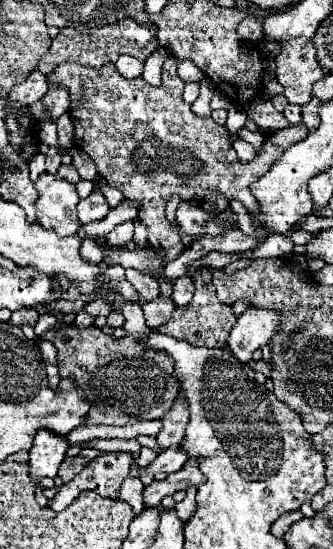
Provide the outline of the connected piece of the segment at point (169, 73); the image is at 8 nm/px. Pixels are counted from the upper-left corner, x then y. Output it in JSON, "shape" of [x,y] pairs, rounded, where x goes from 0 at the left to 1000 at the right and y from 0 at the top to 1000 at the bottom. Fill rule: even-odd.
{"shape":[[[517,102],[492,113],[480,157],[450,157],[420,138],[396,142],[396,146],[366,142],[342,117],[318,117],[300,128],[276,128],[276,124],[240,120],[228,113],[174,120],[144,138],[144,149],[192,153],[198,160],[210,160],[216,179],[240,175],[240,171],[252,175],[252,189],[234,200],[216,200],[216,208],[210,208],[210,215],[222,222],[222,262],[228,262],[228,270],[252,273],[282,291],[294,321],[306,321],[330,339],[354,342],[372,353],[372,361],[408,364],[420,372],[420,386],[414,386],[408,401],[420,401],[438,412],[444,434],[474,434],[480,463],[492,463],[486,466],[492,481],[535,470],[535,463],[547,463],[541,415],[535,415],[535,408],[523,408],[498,397],[498,368],[511,364],[511,357],[529,353],[529,357],[541,357],[547,368],[607,372],[607,368],[619,368],[625,353],[661,350],[661,353],[679,353],[685,368],[721,364],[751,390],[775,390],[781,372],[769,372],[769,361],[751,350],[751,335],[769,332],[781,321],[793,321],[865,266],[919,251],[919,244],[925,244],[925,233],[913,233],[913,226],[832,237],[799,251],[793,273],[757,295],[721,295],[697,270],[685,237],[673,230],[649,226],[637,215],[589,211],[577,204],[571,189],[559,189],[547,182],[553,149],[529,135],[529,106],[517,106]],[[240,153],[258,153],[258,168],[240,168]]]}

